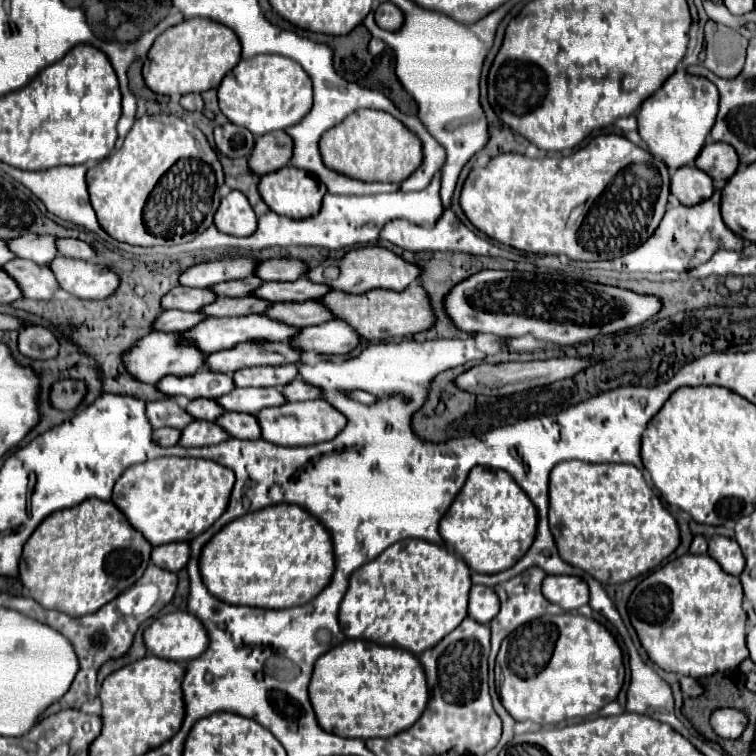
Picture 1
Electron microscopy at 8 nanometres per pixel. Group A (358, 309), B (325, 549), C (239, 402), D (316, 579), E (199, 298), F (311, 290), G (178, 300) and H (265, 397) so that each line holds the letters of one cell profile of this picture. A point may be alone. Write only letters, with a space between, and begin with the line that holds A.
A
B D
C H
E G
F

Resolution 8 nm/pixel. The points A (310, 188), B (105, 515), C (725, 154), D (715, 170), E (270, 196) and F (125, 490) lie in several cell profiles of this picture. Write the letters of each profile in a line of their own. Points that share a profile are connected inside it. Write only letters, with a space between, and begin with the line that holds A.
A E
B
C D
F

